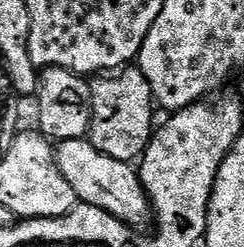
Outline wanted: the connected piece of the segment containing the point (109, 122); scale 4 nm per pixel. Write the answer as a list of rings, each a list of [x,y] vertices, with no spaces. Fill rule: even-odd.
[[[128,66],[114,74],[96,75],[90,81],[90,86],[91,129],[87,131],[86,139],[109,158],[138,161],[152,138],[153,125],[156,123],[155,112],[157,113],[145,74],[137,66]]]

